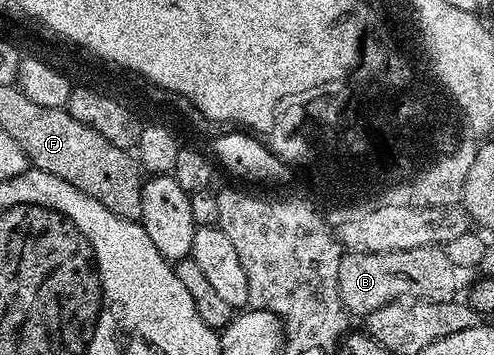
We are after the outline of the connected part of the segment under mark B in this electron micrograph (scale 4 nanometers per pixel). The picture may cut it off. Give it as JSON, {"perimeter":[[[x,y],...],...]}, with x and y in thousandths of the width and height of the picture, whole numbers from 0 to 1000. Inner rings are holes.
{"perimeter":[[[862,690],[860,696],[844,696],[828,707],[787,707],[785,713],[721,713],[717,707],[696,710],[690,730],[690,752],[682,763],[682,808],[690,820],[690,854],[702,868],[704,885],[727,890],[727,899],[741,899],[755,876],[763,876],[787,848],[806,848],[810,842],[846,842],[852,848],[917,848],[923,845],[929,814],[931,761],[921,755],[921,744],[909,730],[903,699]]]}

